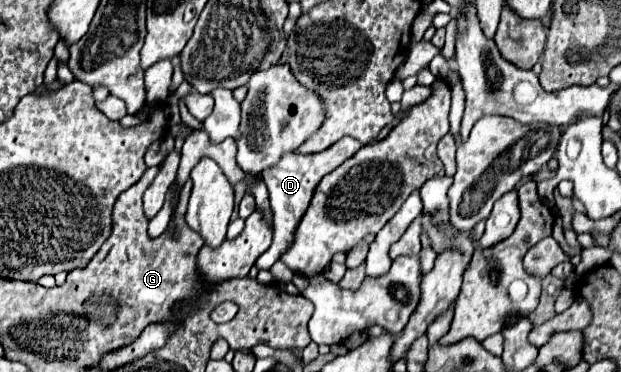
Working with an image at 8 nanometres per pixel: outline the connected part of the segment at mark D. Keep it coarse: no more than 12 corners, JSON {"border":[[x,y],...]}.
{"border":[[344,136],[316,154],[292,152],[262,172],[274,210],[270,270],[322,176],[362,148]]}

